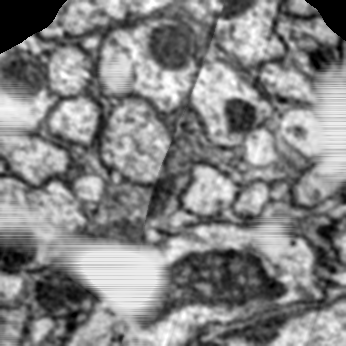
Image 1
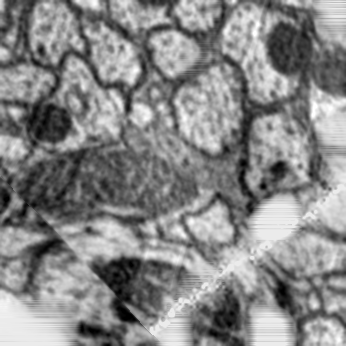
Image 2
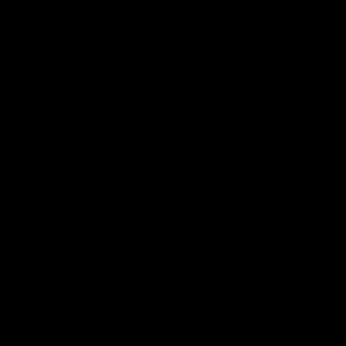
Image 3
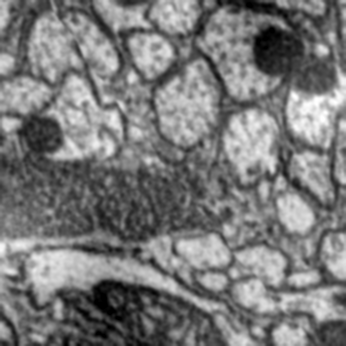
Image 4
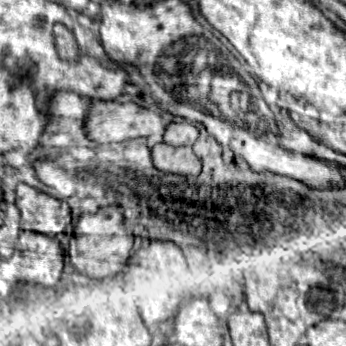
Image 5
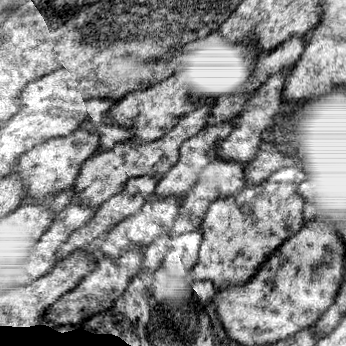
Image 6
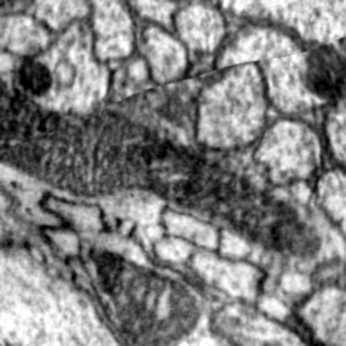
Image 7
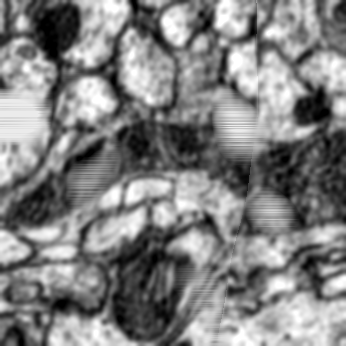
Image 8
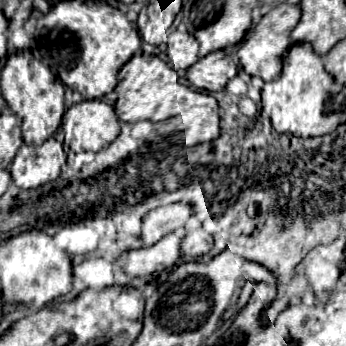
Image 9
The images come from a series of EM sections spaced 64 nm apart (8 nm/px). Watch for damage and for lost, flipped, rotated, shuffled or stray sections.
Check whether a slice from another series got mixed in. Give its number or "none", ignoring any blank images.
6

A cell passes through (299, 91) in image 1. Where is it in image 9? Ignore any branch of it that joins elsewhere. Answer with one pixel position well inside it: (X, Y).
(35, 165)

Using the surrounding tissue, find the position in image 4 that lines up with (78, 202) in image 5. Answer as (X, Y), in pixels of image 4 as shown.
(278, 184)

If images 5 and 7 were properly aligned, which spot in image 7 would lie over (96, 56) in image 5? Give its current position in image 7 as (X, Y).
(250, 344)

